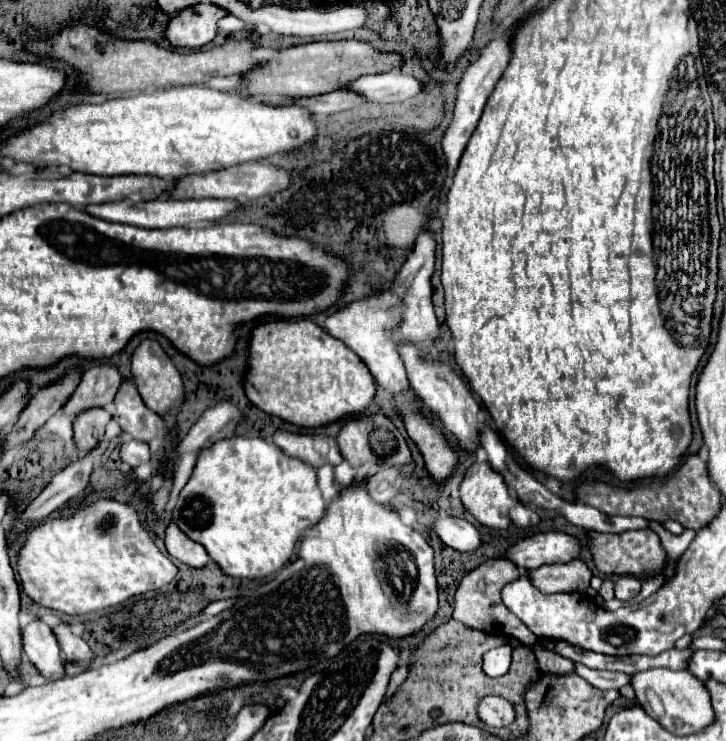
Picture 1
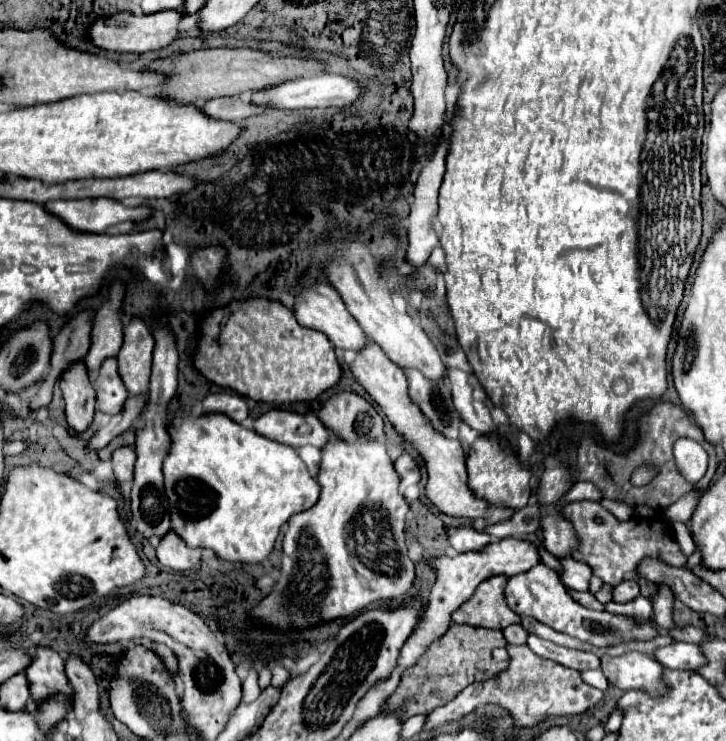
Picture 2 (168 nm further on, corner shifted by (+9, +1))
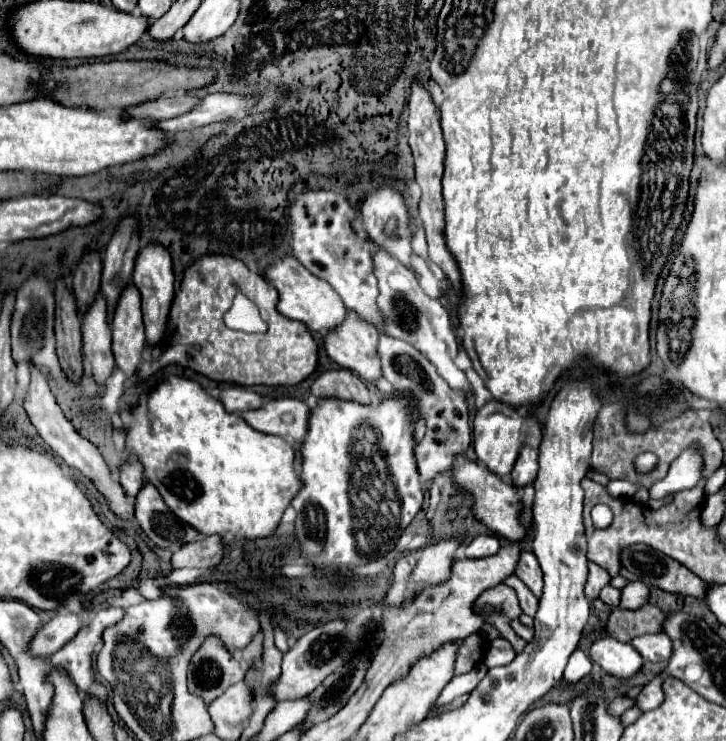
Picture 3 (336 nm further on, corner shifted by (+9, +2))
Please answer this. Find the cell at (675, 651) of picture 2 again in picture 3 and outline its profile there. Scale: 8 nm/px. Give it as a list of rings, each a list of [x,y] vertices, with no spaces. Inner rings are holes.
[[[647,633],[639,635],[631,641],[631,645],[639,651],[645,661],[669,661],[671,657],[671,641],[665,633]]]

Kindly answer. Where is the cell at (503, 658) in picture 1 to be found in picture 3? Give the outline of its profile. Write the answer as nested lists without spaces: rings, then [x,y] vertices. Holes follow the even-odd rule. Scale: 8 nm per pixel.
[[[495,639],[489,643],[487,647],[487,655],[485,655],[485,663],[487,667],[497,667],[497,665],[507,665],[513,661],[517,653],[513,651],[513,647],[509,645],[509,641],[505,639]]]

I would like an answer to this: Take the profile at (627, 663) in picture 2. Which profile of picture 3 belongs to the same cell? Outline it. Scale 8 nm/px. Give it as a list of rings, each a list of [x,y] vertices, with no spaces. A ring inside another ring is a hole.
[[[609,635],[599,637],[591,643],[591,659],[607,673],[623,679],[633,677],[643,665],[643,659],[633,649],[633,645],[621,643]]]

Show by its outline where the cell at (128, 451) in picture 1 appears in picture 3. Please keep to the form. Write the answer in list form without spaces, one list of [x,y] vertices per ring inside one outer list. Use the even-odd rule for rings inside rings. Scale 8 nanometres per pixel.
[[[127,461],[127,463],[121,467],[119,483],[121,483],[121,487],[125,489],[125,493],[127,493],[131,499],[135,499],[137,493],[141,491],[141,487],[143,487],[143,483],[145,483],[141,465],[135,463],[135,461]]]

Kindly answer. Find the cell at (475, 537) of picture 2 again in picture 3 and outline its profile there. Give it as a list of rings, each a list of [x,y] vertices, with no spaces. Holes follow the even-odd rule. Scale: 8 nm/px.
[[[479,535],[465,547],[465,557],[469,559],[481,559],[481,557],[491,557],[499,551],[501,541],[497,535]]]

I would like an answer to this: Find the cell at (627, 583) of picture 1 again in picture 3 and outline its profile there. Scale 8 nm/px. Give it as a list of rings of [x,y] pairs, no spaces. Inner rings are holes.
[[[641,581],[629,583],[623,591],[621,591],[621,607],[623,609],[641,609],[647,601],[649,601],[649,587]]]

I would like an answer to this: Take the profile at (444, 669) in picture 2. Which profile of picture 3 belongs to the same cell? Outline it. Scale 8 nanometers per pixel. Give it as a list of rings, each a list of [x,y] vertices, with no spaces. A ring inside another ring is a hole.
[[[479,633],[463,641],[457,641],[457,645],[459,645],[459,657],[455,665],[455,675],[461,675],[461,673],[471,671],[483,659],[485,649],[483,649],[483,637]]]

